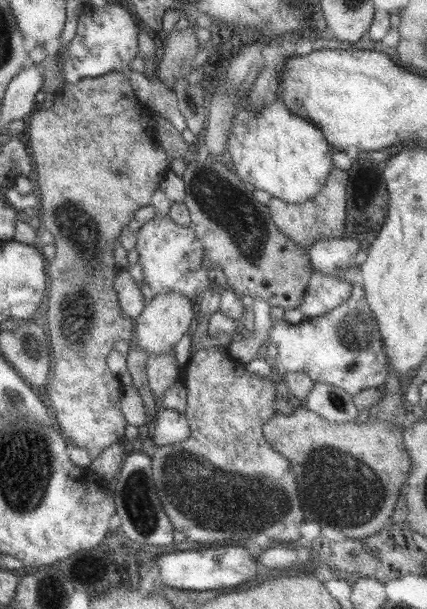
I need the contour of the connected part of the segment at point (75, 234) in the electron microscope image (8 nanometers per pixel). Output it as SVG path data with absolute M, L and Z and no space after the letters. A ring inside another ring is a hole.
M113 70L99 77L79 78L76 83L64 82L54 94L53 104L49 108L35 109L30 115L23 135L34 165L32 181L35 193L40 197L40 230L49 231L53 235L53 244L55 247L53 260L48 261L46 264L47 317L45 322L47 322L47 337L50 345L51 374L49 375L48 384L43 391L48 401L50 401L50 411L52 413L55 411L55 415L52 416L60 433L68 442L81 447L81 449L85 449L91 461L105 447L109 447L109 445L119 441L118 439L123 434L123 427L125 427L126 423L120 408L123 386L119 382L119 379L114 374L111 374L111 371L105 364L107 355L114 349L117 339L131 343L134 327L134 320L123 315L123 311L121 311L118 304L118 294L112 286L113 276L120 271L119 268L114 266L112 241L115 238L121 240L121 231L123 231L125 226L134 226L133 213L140 207L151 203L151 195L158 189L162 175L169 171L169 162L165 156L165 152L159 146L158 142L156 142L154 131L147 127L147 121L151 117L153 117L152 107L148 103L142 104L135 97L129 78L125 72Z

